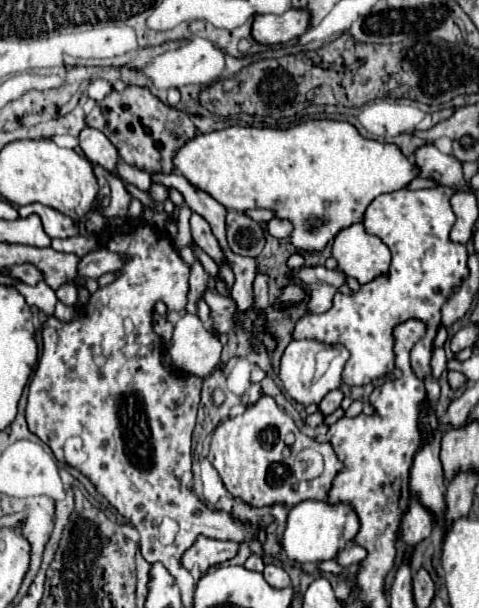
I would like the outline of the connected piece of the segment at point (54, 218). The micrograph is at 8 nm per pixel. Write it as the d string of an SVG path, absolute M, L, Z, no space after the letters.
M30 203L18 209L20 217L30 217L30 215L38 215L42 219L44 231L52 237L52 239L68 239L78 235L78 225L72 217L62 215L60 211L54 211L42 203Z

